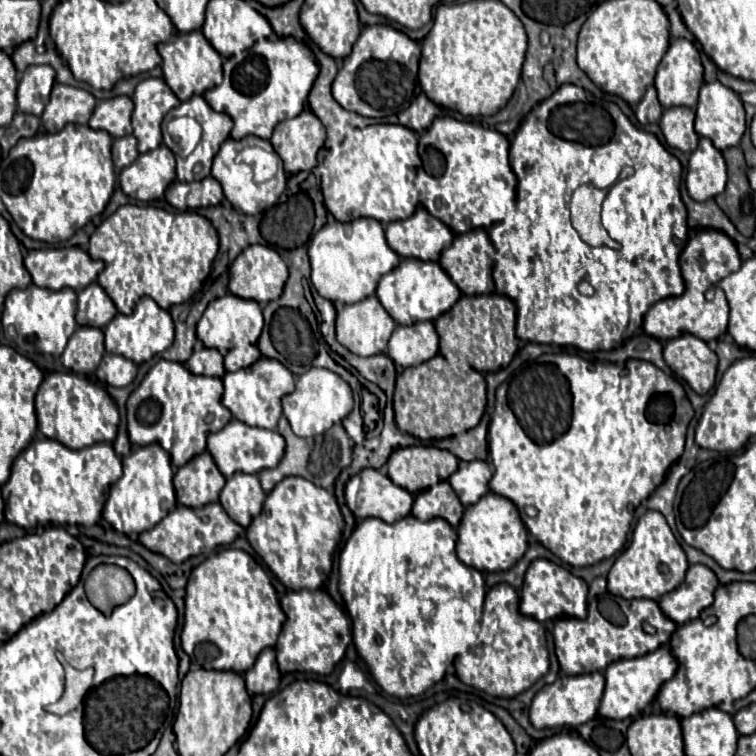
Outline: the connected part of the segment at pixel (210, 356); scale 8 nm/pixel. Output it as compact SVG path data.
M196 348L192 358L186 362L186 366L192 374L204 374L204 376L216 376L216 378L222 378L226 374L224 358L214 348Z

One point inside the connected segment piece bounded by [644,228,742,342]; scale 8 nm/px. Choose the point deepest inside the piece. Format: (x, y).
(709, 256)

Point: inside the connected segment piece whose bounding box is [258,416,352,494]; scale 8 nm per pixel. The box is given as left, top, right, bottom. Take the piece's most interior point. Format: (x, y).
(322, 467)

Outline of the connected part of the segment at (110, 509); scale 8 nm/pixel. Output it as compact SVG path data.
M160 444L134 448L130 456L122 458L124 472L116 484L112 484L104 504L103 518L111 527L123 534L140 534L154 528L170 510L176 508L176 496L172 486L172 462Z

